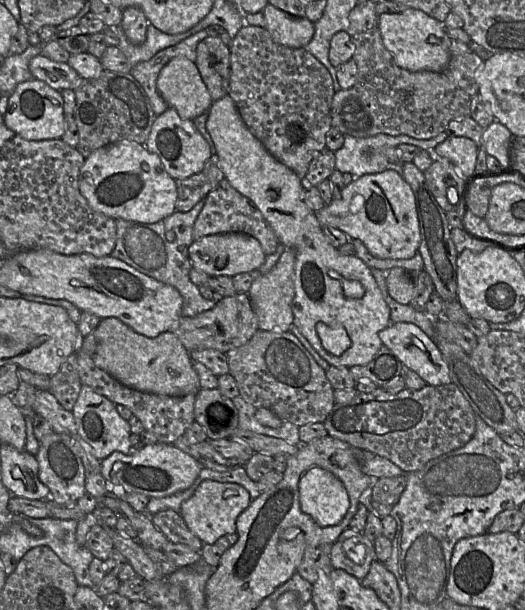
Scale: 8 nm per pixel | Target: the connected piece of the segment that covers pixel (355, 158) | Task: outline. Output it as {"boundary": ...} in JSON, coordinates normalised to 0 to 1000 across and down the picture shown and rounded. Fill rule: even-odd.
{"boundary":[[[846,215],[819,228],[739,220],[718,220],[705,225],[655,223],[653,239],[636,249],[638,275],[650,284],[667,284],[676,295],[695,285],[716,285],[739,277],[768,289],[768,270],[741,266],[731,252],[735,243],[756,241],[762,236],[783,236],[802,246],[827,244],[855,221],[851,215]]]}

